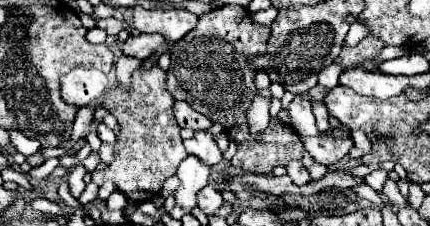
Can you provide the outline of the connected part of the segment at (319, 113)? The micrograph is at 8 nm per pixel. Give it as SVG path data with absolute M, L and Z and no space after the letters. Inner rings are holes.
M313 102L313 114L315 114L315 118L317 118L317 126L319 126L319 130L329 130L331 128L331 124L329 124L329 112L327 112L327 108L323 106L323 102Z

